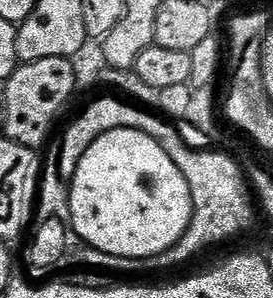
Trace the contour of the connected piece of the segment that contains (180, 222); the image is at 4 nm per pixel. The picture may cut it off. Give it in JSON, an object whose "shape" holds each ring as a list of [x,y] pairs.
{"shape":[[[128,127],[106,131],[89,145],[85,157],[81,157],[69,179],[70,203],[70,230],[72,227],[90,250],[100,256],[111,255],[112,260],[149,259],[164,254],[186,233],[194,211],[189,185],[181,169],[173,165],[167,150],[153,137]]]}

